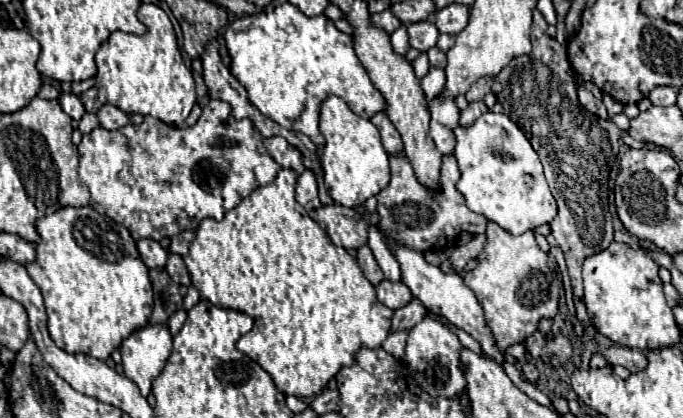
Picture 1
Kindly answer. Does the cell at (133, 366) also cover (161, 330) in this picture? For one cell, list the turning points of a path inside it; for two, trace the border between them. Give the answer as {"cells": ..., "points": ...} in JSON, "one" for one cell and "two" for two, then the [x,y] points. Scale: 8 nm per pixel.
{"cells":"one","points":[[158,349]]}

